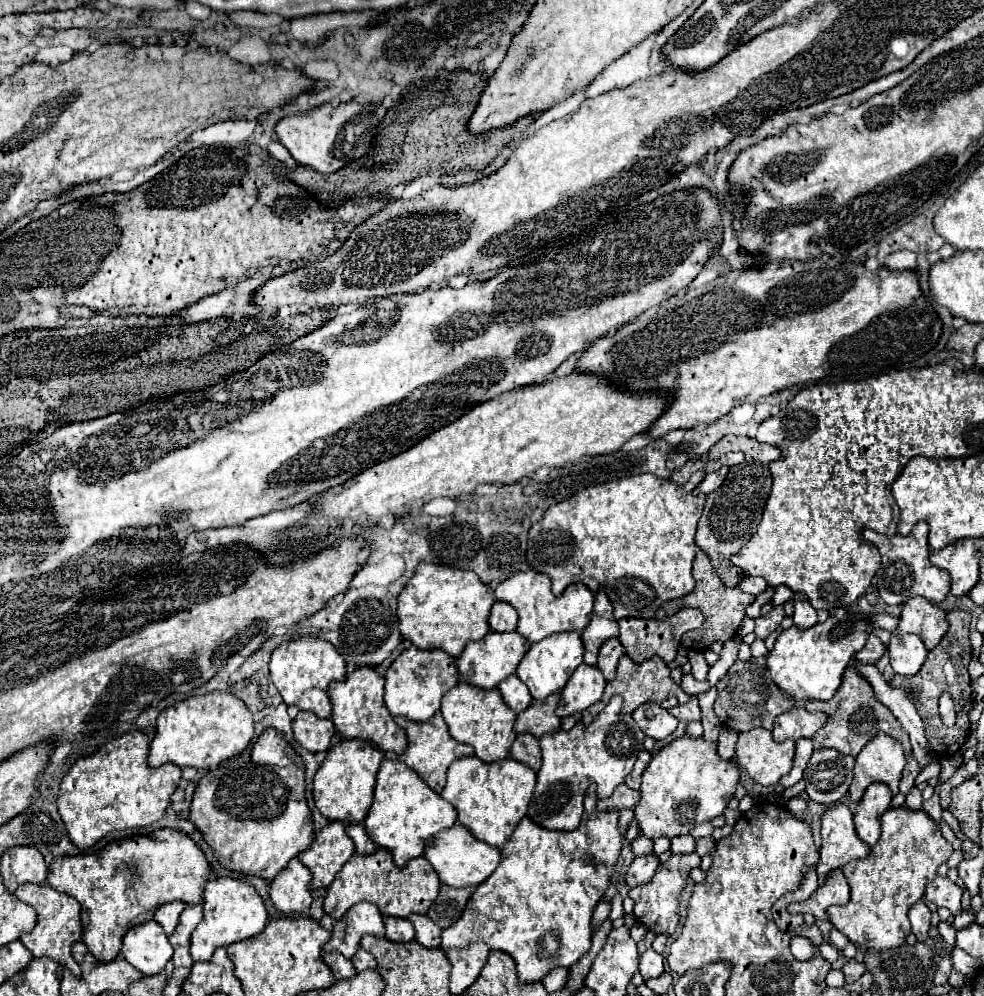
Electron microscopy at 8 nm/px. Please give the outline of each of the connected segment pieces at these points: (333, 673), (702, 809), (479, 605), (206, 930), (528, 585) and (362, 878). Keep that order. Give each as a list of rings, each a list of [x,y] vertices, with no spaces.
[[[313,636],[287,640],[273,652],[269,670],[271,670],[271,682],[277,686],[285,704],[295,704],[299,710],[315,712],[319,718],[331,716],[327,686],[333,680],[345,680],[345,660],[333,648],[333,644]]]
[[[677,738],[663,746],[643,772],[641,800],[635,808],[641,836],[675,838],[689,834],[699,822],[723,814],[739,782],[739,768],[717,756],[717,744],[703,738]]]
[[[421,562],[399,594],[399,630],[417,648],[439,648],[451,656],[459,656],[467,642],[481,640],[489,632],[487,618],[493,602],[493,594],[481,584],[475,572]]]
[[[229,876],[211,878],[207,882],[203,894],[203,912],[205,912],[205,920],[191,934],[191,956],[193,960],[201,960],[201,962],[209,960],[213,952],[221,946],[229,946],[233,942],[241,942],[261,934],[269,920],[265,904],[257,894],[257,890],[245,880],[229,878]]]
[[[535,570],[519,572],[519,574],[511,576],[509,580],[501,582],[495,588],[495,598],[505,600],[519,612],[517,632],[521,636],[525,636],[529,642],[539,642],[545,636],[549,636],[553,632],[563,632],[563,630],[581,632],[591,620],[593,600],[595,600],[593,592],[589,588],[585,588],[583,584],[571,584],[569,588],[565,588],[565,592],[561,596],[555,598],[551,592],[549,576],[535,572]]]
[[[377,848],[369,856],[353,854],[345,862],[345,866],[341,868],[341,872],[337,872],[333,884],[327,890],[323,910],[331,918],[339,920],[351,906],[359,902],[373,902],[385,916],[407,918],[409,914],[425,914],[429,910],[429,904],[433,904],[433,900],[437,898],[439,886],[441,882],[437,872],[423,856],[413,858],[407,866],[399,868],[397,864],[393,864],[393,856],[385,848]]]

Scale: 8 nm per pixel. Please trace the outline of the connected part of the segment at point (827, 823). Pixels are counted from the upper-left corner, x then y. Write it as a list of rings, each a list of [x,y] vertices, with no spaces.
[[[837,804],[821,816],[821,838],[821,858],[815,866],[819,884],[825,882],[831,870],[843,868],[851,860],[865,858],[871,852],[869,844],[859,840],[853,826],[853,814],[845,804]]]

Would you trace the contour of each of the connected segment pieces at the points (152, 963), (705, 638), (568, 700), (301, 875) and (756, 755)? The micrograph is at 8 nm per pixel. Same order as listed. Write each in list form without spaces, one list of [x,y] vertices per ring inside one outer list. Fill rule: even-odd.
[[[149,920],[125,934],[121,956],[143,976],[155,976],[171,960],[173,946],[163,928],[155,920]]]
[[[701,550],[695,554],[695,560],[693,560],[693,578],[697,582],[695,588],[693,588],[693,592],[689,592],[687,596],[681,596],[681,598],[666,602],[661,607],[661,611],[669,617],[675,614],[680,608],[699,608],[705,614],[707,622],[697,630],[686,632],[682,636],[681,645],[685,646],[687,650],[699,650],[699,652],[703,652],[713,642],[727,642],[729,638],[733,638],[733,634],[737,634],[739,624],[741,624],[741,620],[745,616],[745,608],[755,600],[755,596],[753,594],[745,594],[741,588],[727,588],[721,582],[721,578],[717,576],[717,572],[713,572],[709,556],[705,552],[701,552]]]
[[[581,664],[561,690],[561,708],[557,708],[557,714],[561,718],[571,716],[573,712],[583,712],[591,704],[595,704],[603,690],[605,690],[605,678],[599,668]]]
[[[293,858],[271,882],[271,900],[283,914],[301,914],[311,904],[311,872],[297,858]]]
[[[767,728],[741,732],[735,746],[735,762],[763,786],[777,784],[791,770],[793,754],[795,742],[775,742]]]

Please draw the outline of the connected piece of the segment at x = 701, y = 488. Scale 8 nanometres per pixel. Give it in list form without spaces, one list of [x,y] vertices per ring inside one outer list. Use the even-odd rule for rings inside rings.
[[[713,472],[713,474],[707,474],[705,480],[697,486],[697,492],[701,492],[701,494],[709,494],[709,492],[717,490],[721,484],[723,484],[723,476],[721,476],[719,472]]]

